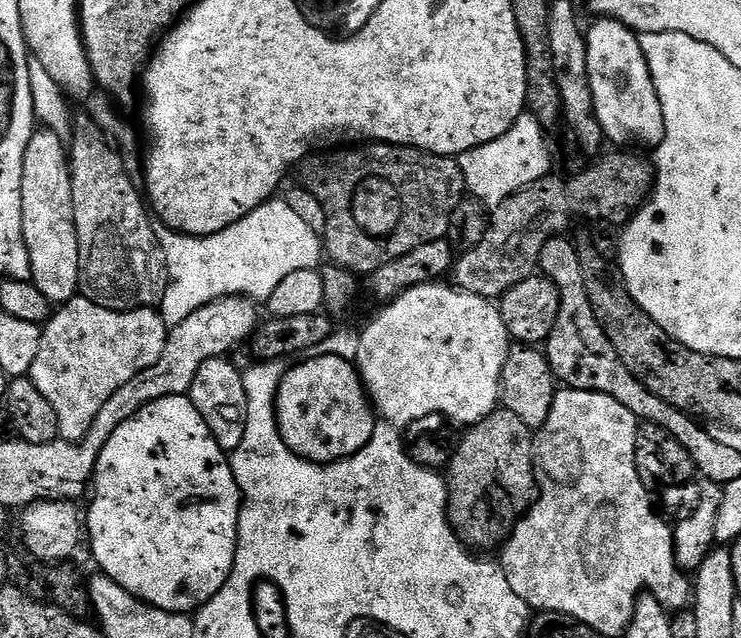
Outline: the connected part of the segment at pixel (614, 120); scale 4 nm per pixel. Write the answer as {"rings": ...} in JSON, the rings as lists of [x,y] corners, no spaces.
{"rings":[[[600,18],[597,24],[587,29],[586,54],[588,55],[588,77],[594,98],[594,110],[598,122],[602,126],[605,137],[612,140],[613,145],[624,150],[654,150],[664,137],[664,119],[662,118],[662,102],[658,98],[658,90],[654,86],[654,78],[650,74],[650,66],[646,54],[640,45],[640,37],[622,22]]]}

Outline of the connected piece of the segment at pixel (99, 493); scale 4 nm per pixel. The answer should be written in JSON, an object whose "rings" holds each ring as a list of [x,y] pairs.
{"rings":[[[188,396],[158,398],[158,402],[150,402],[150,406],[138,410],[134,418],[122,422],[122,426],[118,426],[118,430],[110,434],[110,442],[102,446],[102,454],[96,463],[94,491],[91,496],[92,505],[86,508],[86,536],[89,541],[92,539],[92,556],[100,567],[97,569],[114,582],[121,584],[128,592],[135,594],[144,603],[153,604],[155,608],[161,608],[167,612],[192,614],[206,602],[210,602],[210,598],[214,598],[214,594],[218,594],[218,590],[222,590],[222,586],[230,578],[238,542],[238,522],[242,503],[240,487],[232,473],[229,457],[218,446],[202,414],[198,414],[198,410],[192,405]]]}

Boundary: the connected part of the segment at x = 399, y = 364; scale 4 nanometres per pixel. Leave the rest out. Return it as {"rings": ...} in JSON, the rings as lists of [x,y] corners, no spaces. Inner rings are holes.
{"rings":[[[437,282],[408,288],[381,308],[384,309],[380,317],[360,332],[361,345],[354,363],[364,382],[364,391],[387,423],[412,424],[437,412],[456,424],[471,426],[496,411],[501,403],[500,379],[510,351],[510,337],[493,301]]]}

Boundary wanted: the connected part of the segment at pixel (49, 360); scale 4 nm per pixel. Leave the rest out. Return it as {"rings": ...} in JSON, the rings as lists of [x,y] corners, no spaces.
{"rings":[[[79,294],[59,305],[43,325],[30,378],[58,414],[60,439],[84,440],[110,394],[162,358],[169,331],[156,308],[115,312]]]}

